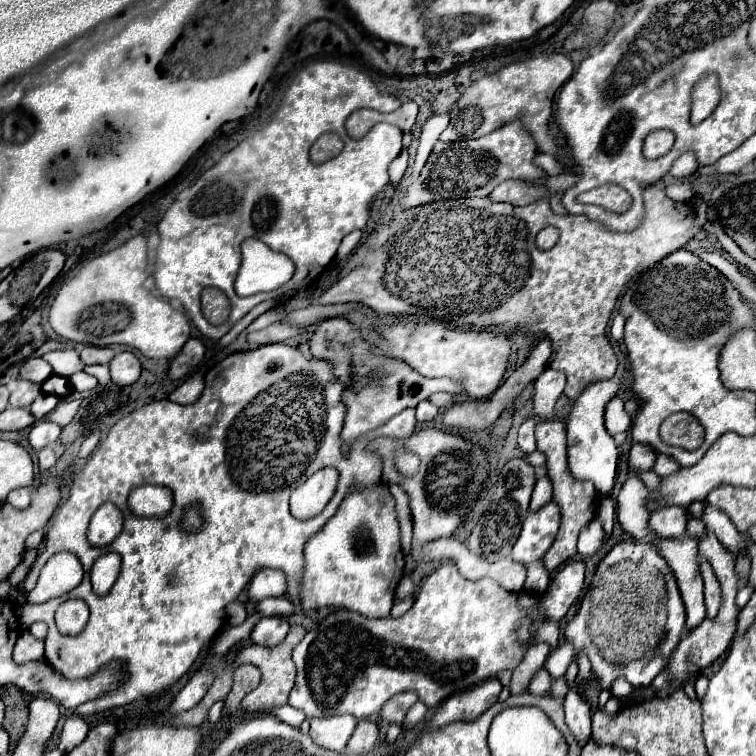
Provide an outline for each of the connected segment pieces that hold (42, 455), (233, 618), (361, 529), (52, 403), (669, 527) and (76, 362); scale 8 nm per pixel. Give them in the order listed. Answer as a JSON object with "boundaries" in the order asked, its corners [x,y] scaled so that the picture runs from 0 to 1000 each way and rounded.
{"boundaries":[[[[58,591],[58,594],[50,597],[50,618],[53,618],[53,623],[66,620],[71,612],[74,612],[74,602],[71,602],[69,591]]],[[[310,795],[307,800],[302,800],[299,811],[302,811],[302,824],[304,824],[304,827],[317,827],[317,824],[323,824],[323,819],[328,816],[325,803],[323,803],[320,798],[315,798],[315,795]]],[[[497,639],[495,644],[468,644],[452,663],[450,673],[434,687],[434,694],[423,700],[402,721],[402,758],[397,771],[397,798],[399,806],[447,803],[471,808],[484,816],[513,816],[521,800],[524,774],[534,761],[534,734],[529,724],[529,697],[521,671],[521,657],[511,639]]],[[[53,522],[45,533],[42,533],[42,538],[40,538],[40,544],[42,544],[42,549],[48,552],[48,554],[58,554],[71,538],[74,538],[74,533],[79,530],[79,525],[74,525],[74,522]]],[[[873,671],[860,679],[857,700],[868,705],[868,710],[897,713],[907,702],[907,673],[905,671]]],[[[82,462],[82,464],[66,464],[58,470],[58,475],[69,483],[74,496],[93,499],[95,493],[103,493],[111,488],[111,480],[106,478],[106,470],[101,462]]]]}

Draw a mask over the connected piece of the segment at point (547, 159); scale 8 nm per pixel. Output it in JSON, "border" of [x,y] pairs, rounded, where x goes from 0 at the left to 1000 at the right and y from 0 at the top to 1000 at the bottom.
{"border":[[[713,202],[706,209],[706,216],[720,224],[726,233],[739,231],[749,225],[749,218],[728,204]]]}

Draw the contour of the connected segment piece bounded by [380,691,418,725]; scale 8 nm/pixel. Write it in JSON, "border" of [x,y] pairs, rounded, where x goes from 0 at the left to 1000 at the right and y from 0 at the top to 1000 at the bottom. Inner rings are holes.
{"border":[[[537,914],[537,917],[526,917],[524,922],[519,922],[503,940],[503,946],[513,954],[513,956],[524,956],[532,959],[540,938],[553,927],[553,919],[548,914]]]}

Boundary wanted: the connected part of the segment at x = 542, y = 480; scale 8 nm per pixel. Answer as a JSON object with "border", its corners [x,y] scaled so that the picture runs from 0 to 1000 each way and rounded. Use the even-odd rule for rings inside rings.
{"border":[[[712,626],[709,634],[709,644],[704,649],[704,663],[701,663],[701,676],[709,676],[714,671],[720,671],[725,663],[730,663],[730,639],[725,634],[722,626]]]}

